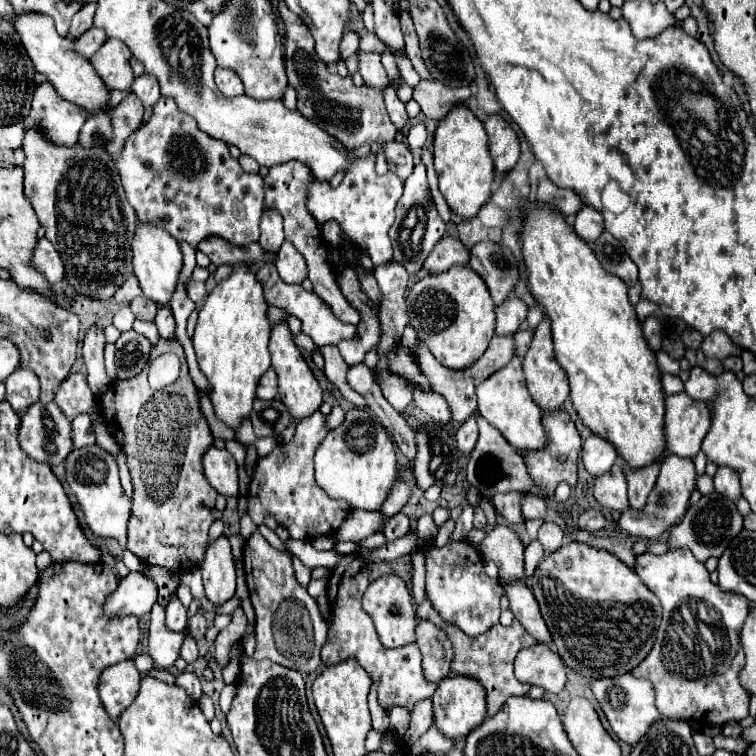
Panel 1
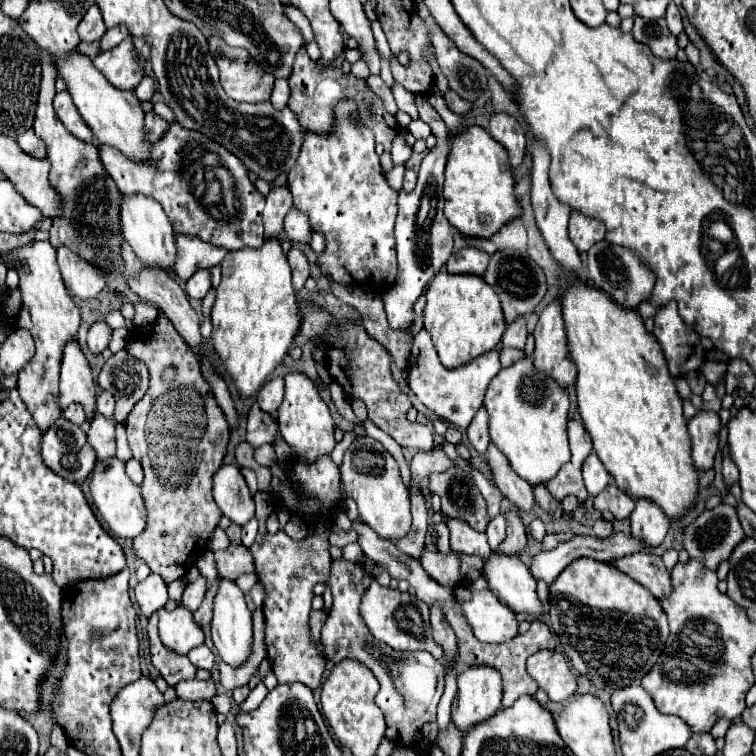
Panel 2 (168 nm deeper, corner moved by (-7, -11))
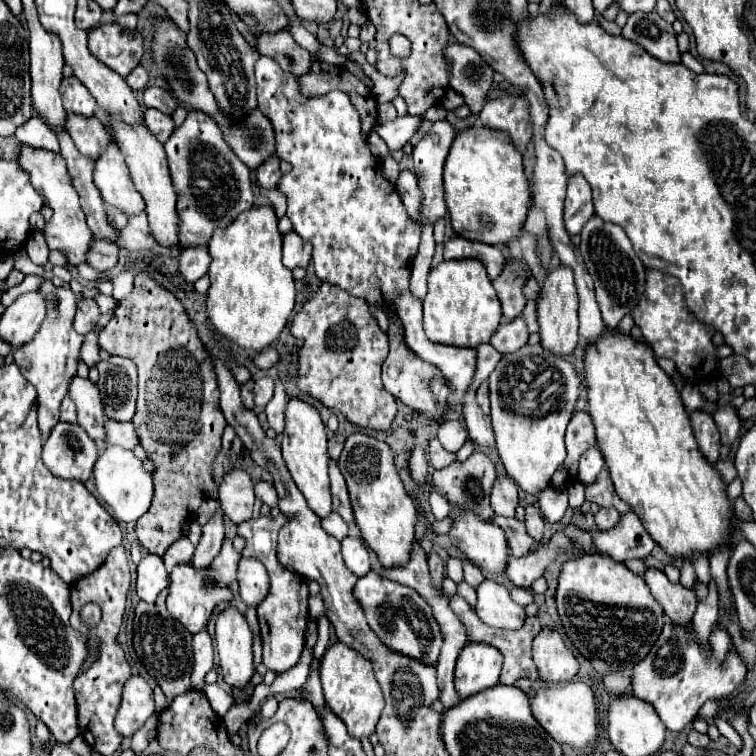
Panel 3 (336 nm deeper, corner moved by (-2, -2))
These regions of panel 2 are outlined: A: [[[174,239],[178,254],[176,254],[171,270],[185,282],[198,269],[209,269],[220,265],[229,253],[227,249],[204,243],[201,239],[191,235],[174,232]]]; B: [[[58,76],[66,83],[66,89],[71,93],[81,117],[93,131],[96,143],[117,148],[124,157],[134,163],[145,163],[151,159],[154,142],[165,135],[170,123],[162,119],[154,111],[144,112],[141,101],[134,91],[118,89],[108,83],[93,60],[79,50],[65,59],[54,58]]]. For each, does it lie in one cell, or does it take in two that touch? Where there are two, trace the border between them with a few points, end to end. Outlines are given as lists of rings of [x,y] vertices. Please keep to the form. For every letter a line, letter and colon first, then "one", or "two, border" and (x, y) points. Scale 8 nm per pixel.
A: one
B: two, border (145, 112), (143, 116), (145, 133), (153, 142)

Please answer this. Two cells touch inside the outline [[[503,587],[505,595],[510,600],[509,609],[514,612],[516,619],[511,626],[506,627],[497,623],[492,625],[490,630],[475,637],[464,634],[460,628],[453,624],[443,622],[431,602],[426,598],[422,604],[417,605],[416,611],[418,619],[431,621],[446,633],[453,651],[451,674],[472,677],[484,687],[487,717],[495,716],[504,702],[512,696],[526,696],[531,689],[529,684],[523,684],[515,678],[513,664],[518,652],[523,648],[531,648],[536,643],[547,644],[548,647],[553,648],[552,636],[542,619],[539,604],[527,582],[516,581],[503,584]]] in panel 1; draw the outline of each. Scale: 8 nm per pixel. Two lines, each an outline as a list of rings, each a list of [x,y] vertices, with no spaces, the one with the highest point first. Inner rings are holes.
[[[525,581],[503,584],[505,595],[509,602],[509,609],[514,612],[526,632],[537,640],[537,643],[547,644],[553,648],[552,636],[540,612],[539,604],[533,596],[532,589]]]
[[[426,598],[422,604],[417,605],[416,614],[418,619],[431,621],[432,624],[446,633],[453,651],[451,674],[472,677],[484,687],[487,717],[495,716],[504,702],[512,696],[526,696],[529,693],[531,689],[529,684],[523,684],[515,678],[513,664],[518,652],[523,648],[531,648],[537,643],[537,640],[526,632],[518,620],[514,620],[512,625],[507,627],[497,623],[492,625],[490,630],[470,637],[457,626],[443,622],[431,602]]]

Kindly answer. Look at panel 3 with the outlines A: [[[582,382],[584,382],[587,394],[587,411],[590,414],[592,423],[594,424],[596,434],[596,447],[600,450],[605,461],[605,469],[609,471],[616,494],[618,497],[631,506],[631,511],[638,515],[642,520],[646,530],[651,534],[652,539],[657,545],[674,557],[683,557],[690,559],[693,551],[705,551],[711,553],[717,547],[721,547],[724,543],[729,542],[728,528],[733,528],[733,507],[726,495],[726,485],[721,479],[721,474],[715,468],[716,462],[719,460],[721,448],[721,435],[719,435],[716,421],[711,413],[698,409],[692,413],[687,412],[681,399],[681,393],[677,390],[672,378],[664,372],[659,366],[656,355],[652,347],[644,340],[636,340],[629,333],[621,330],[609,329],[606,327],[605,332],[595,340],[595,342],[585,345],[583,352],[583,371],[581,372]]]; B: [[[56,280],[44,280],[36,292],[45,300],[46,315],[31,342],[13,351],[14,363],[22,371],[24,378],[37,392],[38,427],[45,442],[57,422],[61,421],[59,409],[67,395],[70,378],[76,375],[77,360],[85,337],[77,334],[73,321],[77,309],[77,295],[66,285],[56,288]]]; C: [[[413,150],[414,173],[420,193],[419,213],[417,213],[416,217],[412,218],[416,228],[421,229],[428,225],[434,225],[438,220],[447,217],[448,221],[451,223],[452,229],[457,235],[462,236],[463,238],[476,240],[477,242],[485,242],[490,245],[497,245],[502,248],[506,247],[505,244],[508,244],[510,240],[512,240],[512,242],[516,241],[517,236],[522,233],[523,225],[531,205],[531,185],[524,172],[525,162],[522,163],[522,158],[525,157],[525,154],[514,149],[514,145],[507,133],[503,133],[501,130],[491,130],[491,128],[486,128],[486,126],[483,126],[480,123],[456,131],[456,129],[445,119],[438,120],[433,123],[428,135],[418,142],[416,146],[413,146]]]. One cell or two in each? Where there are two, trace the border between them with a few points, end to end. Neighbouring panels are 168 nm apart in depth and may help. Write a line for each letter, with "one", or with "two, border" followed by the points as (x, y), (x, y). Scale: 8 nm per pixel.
A: two, border (689, 413), (689, 422), (697, 448), (713, 465)
B: one
C: two, border (457, 131), (442, 168), (442, 194), (447, 216)

